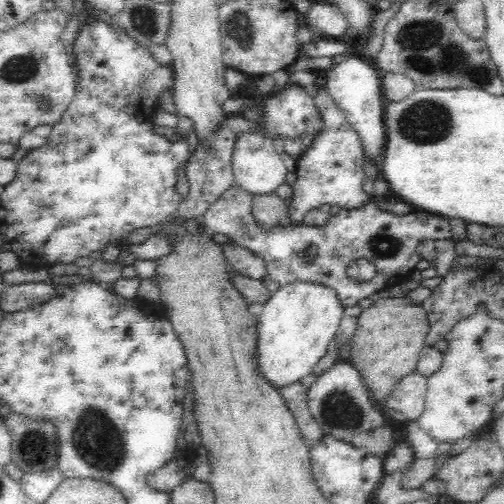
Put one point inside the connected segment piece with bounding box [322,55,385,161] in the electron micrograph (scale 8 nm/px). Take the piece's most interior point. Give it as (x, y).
(353, 84)

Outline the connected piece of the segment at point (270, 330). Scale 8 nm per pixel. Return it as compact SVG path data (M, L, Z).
M296 279L278 287L271 293L270 300L258 316L258 350L260 351L260 367L264 375L281 388L288 383L296 382L302 376L312 374L314 366L324 358L328 344L336 334L342 322L342 316L345 316L345 310L346 306L342 302L340 291L324 281Z

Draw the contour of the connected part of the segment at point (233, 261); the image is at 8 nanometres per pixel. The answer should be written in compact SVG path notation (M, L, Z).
M236 242L226 243L224 244L224 255L236 274L254 280L263 280L268 277L264 257L247 246L242 246Z

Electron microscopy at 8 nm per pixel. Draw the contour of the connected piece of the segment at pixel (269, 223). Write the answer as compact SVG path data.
M275 193L268 195L253 195L251 215L258 228L270 231L280 225L280 222L287 216L287 203Z

